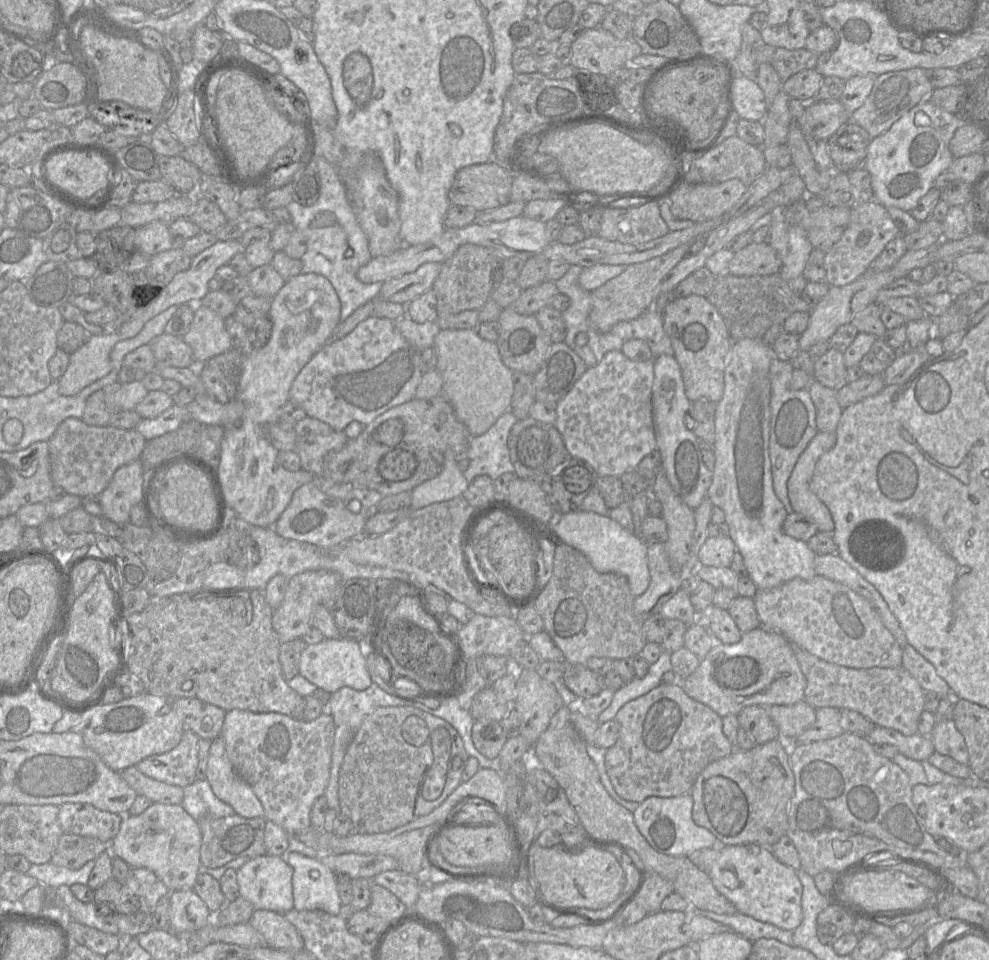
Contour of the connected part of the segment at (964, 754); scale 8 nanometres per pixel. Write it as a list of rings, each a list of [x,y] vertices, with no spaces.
[[[953,719],[936,722],[931,738],[936,752],[950,756],[961,764],[969,765],[967,745]]]

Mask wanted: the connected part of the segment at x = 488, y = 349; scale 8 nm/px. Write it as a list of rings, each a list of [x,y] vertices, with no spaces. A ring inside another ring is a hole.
[[[476,329],[440,330],[434,339],[437,354],[436,369],[443,378],[443,395],[451,404],[455,416],[471,437],[486,433],[497,419],[510,410],[514,392],[513,371],[502,361],[496,342],[482,339]]]

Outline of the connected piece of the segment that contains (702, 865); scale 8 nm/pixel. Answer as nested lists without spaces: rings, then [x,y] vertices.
[[[726,845],[723,848],[706,848],[694,852],[689,859],[711,879],[716,890],[725,896],[738,912],[781,929],[794,931],[803,919],[803,886],[797,871],[780,862],[770,847],[762,845]]]

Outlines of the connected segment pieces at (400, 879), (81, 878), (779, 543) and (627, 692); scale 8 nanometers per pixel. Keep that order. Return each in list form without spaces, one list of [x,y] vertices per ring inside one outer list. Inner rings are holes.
[[[398,869],[382,872],[371,881],[392,892],[406,906],[406,913],[418,912],[414,908],[422,886],[416,876]]]
[[[95,860],[88,861],[80,869],[72,870],[63,866],[56,866],[51,862],[44,864],[31,864],[26,872],[36,878],[39,884],[45,888],[56,889],[61,885],[73,884],[87,885],[91,871],[95,866]]]
[[[745,338],[732,342],[724,371],[724,393],[716,404],[713,444],[715,464],[712,471],[712,482],[706,495],[714,506],[720,507],[724,511],[729,536],[744,559],[748,577],[752,579],[758,589],[772,589],[794,578],[811,580],[816,576],[814,569],[816,554],[809,548],[807,542],[792,538],[783,531],[783,523],[788,513],[773,488],[769,454],[770,364],[773,358],[772,347],[764,343],[762,339]]]
[[[662,650],[658,660],[649,666],[648,673],[645,677],[636,677],[615,691],[609,707],[598,716],[599,724],[601,725],[607,721],[614,720],[617,712],[627,702],[639,698],[658,687],[663,674],[672,669],[671,654],[668,651]]]

